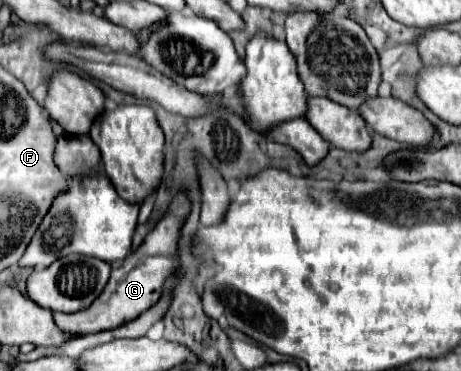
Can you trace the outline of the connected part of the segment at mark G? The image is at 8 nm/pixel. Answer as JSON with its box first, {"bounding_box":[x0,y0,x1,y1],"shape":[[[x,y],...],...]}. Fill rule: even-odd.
{"bounding_box":[54,193,190,335],"shape":[[[178,193],[166,215],[158,221],[158,225],[146,235],[144,243],[132,251],[124,263],[112,271],[112,277],[108,285],[104,287],[102,295],[88,307],[76,313],[54,313],[54,321],[62,331],[68,331],[72,335],[88,335],[88,333],[100,333],[106,329],[116,329],[132,319],[136,319],[140,313],[150,309],[158,299],[162,297],[164,283],[166,279],[178,269],[180,259],[178,259],[178,241],[180,241],[180,229],[190,213],[190,199],[184,193]]]}

